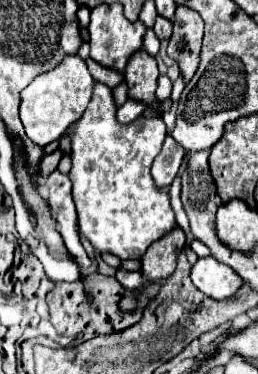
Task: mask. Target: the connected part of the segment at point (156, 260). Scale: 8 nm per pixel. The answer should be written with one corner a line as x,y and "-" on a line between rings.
177,226
173,228
173,232
165,234
163,240
151,244
151,248
145,252
141,264
141,272
145,276
147,282
155,284
161,280
167,280
177,266
177,256
185,246
185,234
183,230

